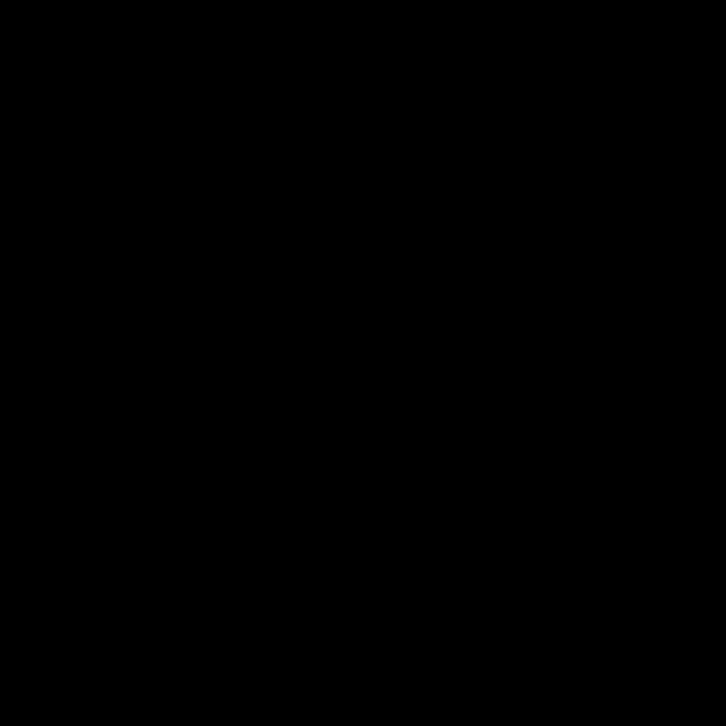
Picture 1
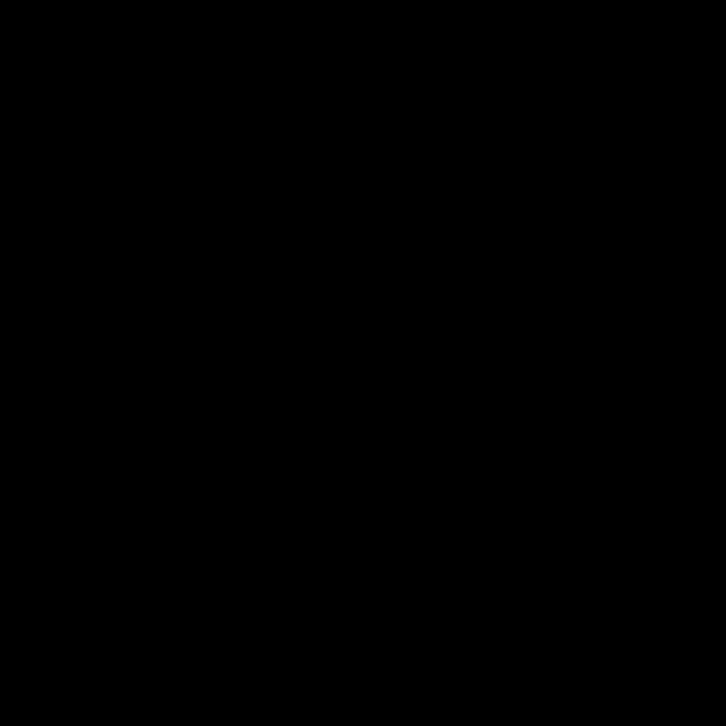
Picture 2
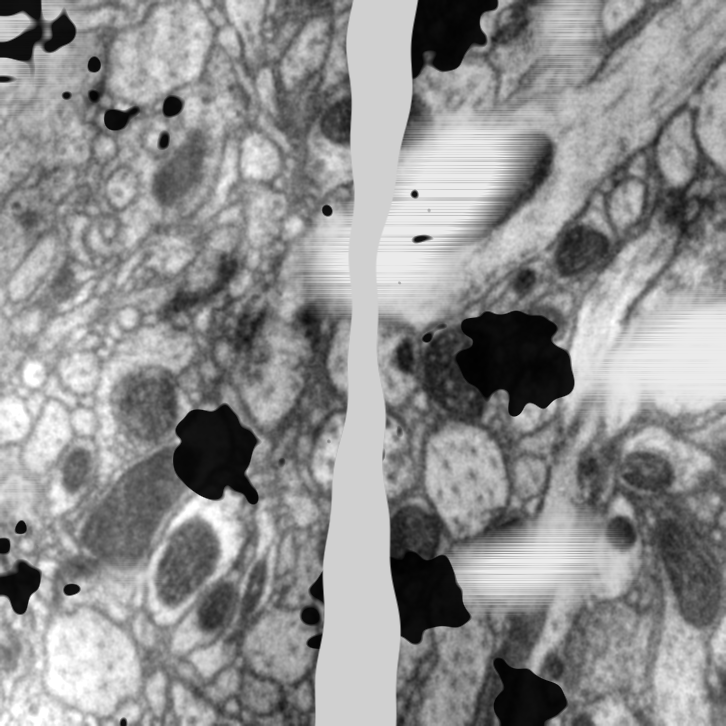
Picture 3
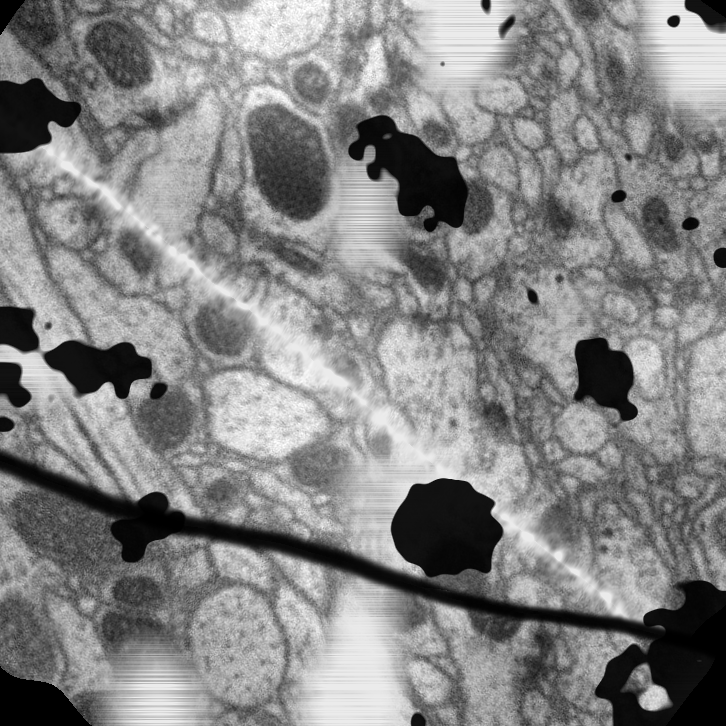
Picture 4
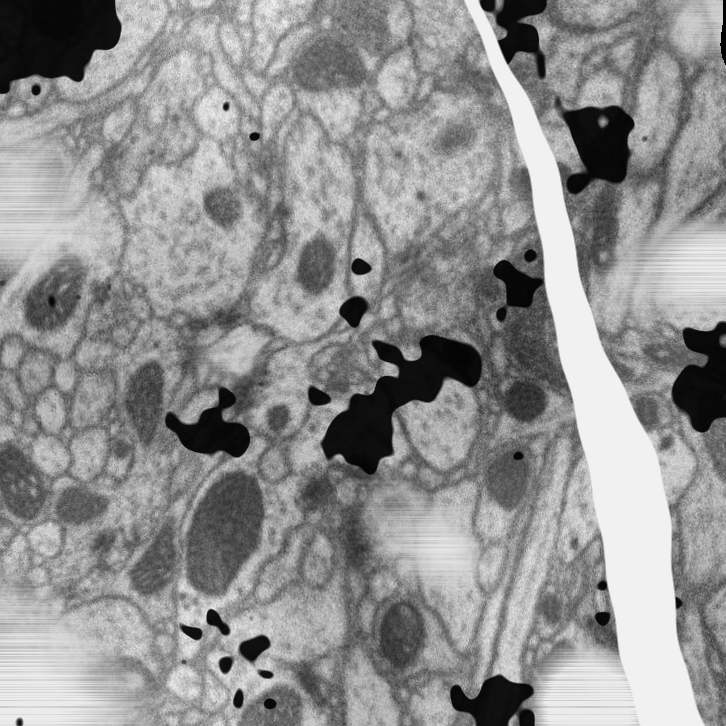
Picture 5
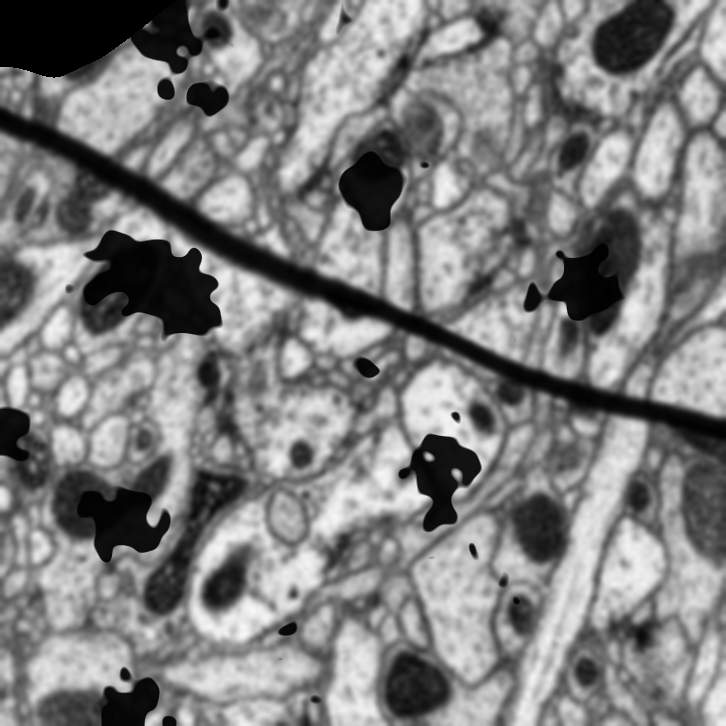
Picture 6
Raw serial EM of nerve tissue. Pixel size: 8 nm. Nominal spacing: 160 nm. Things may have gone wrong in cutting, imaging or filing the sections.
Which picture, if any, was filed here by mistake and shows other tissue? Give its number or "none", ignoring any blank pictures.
none

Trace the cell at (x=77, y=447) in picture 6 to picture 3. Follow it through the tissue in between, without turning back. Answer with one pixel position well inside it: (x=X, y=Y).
(x=10, y=422)

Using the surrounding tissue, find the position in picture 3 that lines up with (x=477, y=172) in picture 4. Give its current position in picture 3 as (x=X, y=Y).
(x=94, y=392)

